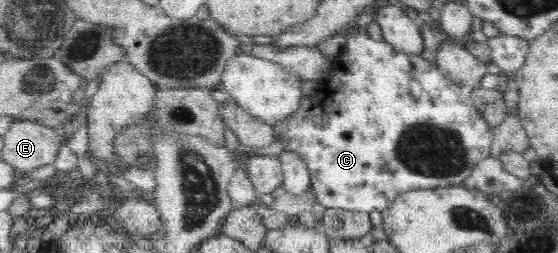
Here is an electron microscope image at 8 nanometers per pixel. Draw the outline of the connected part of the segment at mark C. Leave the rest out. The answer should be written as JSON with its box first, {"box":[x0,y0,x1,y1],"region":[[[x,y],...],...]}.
{"box":[274,26,493,214],"region":[[[350,26],[346,31],[345,51],[341,53],[340,60],[335,60],[333,75],[326,76],[323,82],[323,91],[316,96],[303,96],[301,105],[297,111],[293,111],[289,117],[277,121],[274,126],[275,137],[281,137],[285,150],[299,154],[311,176],[311,188],[314,191],[316,201],[325,208],[343,208],[355,211],[362,211],[370,214],[372,211],[382,212],[388,208],[392,201],[402,193],[413,191],[413,189],[433,189],[433,187],[449,187],[449,185],[461,186],[470,181],[470,175],[474,165],[478,161],[490,156],[491,145],[493,143],[493,132],[491,125],[470,100],[470,92],[465,87],[457,85],[451,81],[436,64],[431,64],[429,60],[423,59],[421,55],[411,55],[404,52],[396,53],[391,44],[384,41],[375,41],[367,36],[368,28],[357,28]]]}

